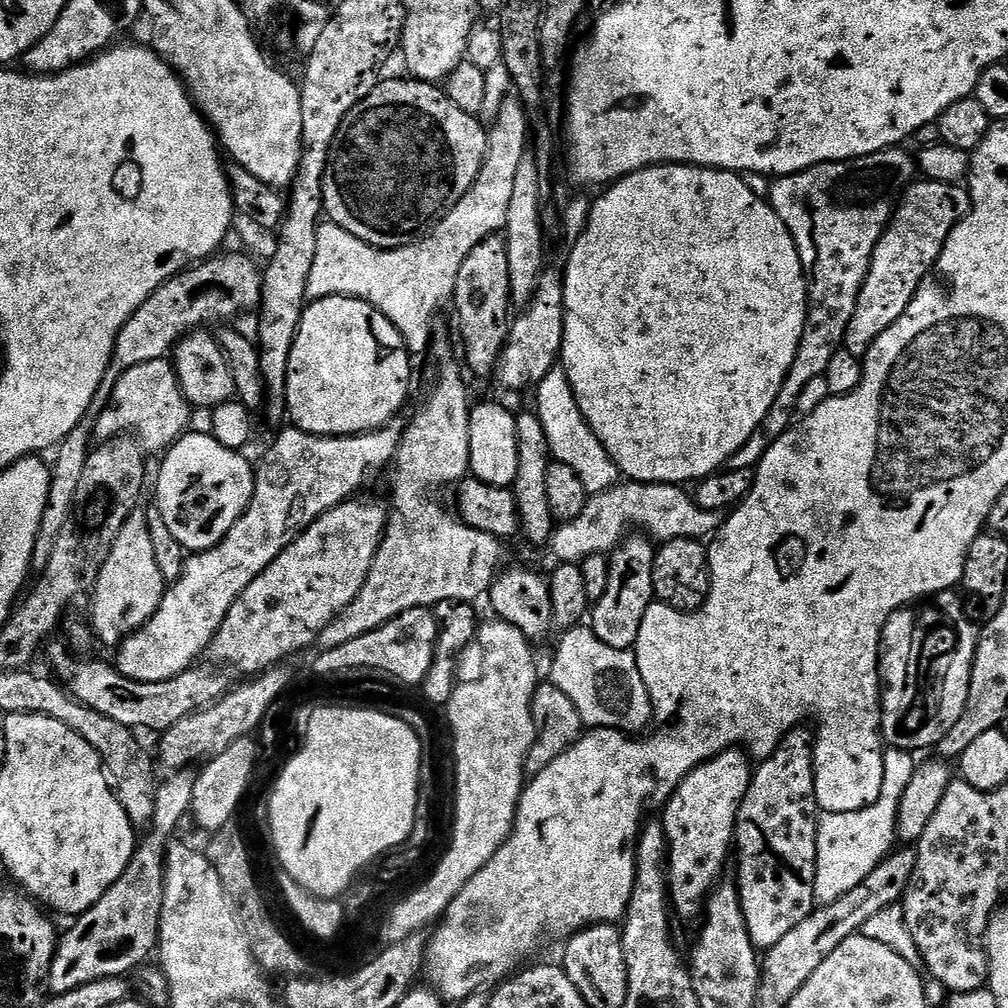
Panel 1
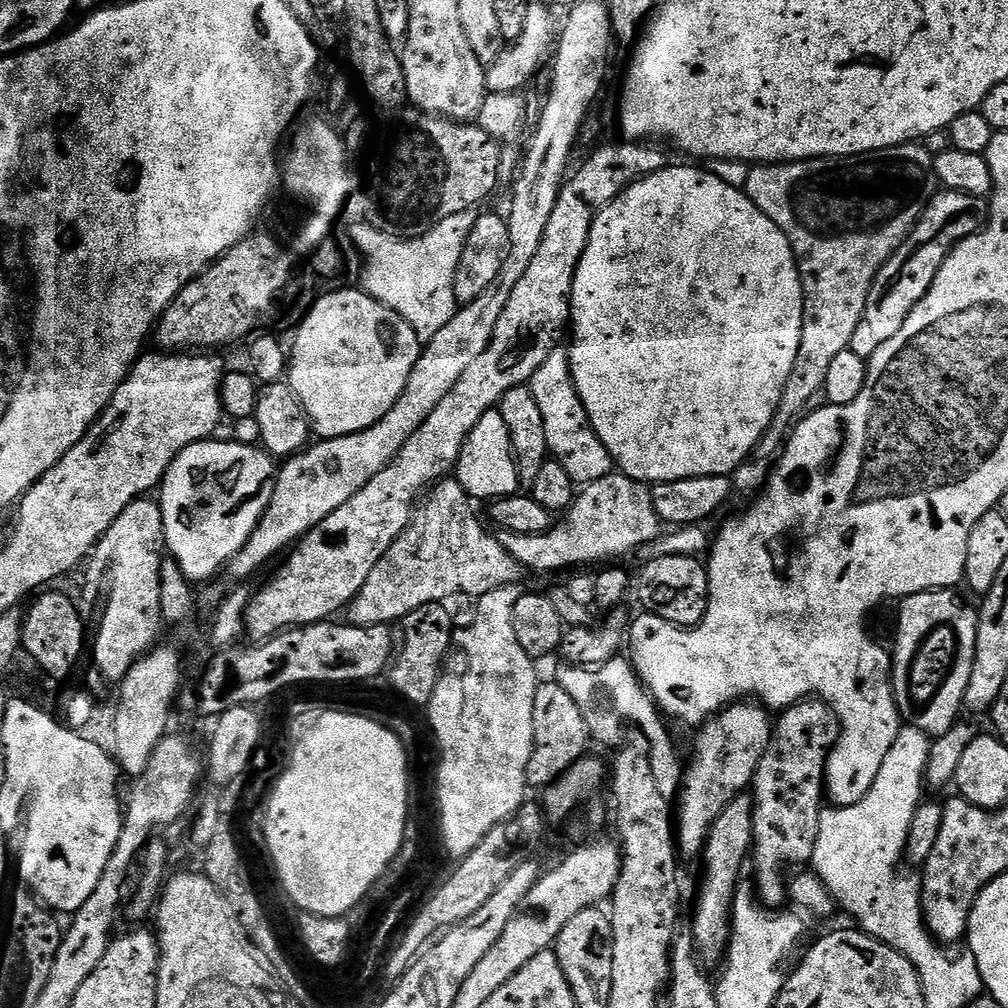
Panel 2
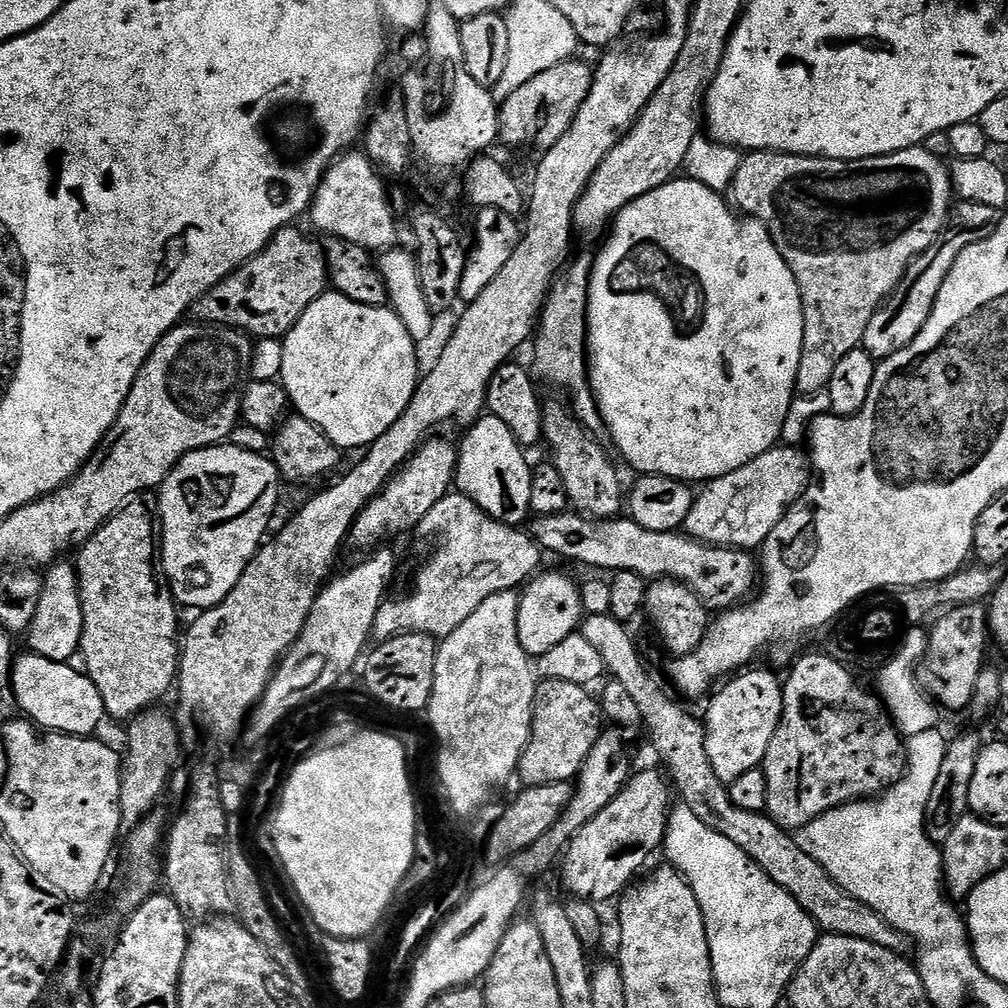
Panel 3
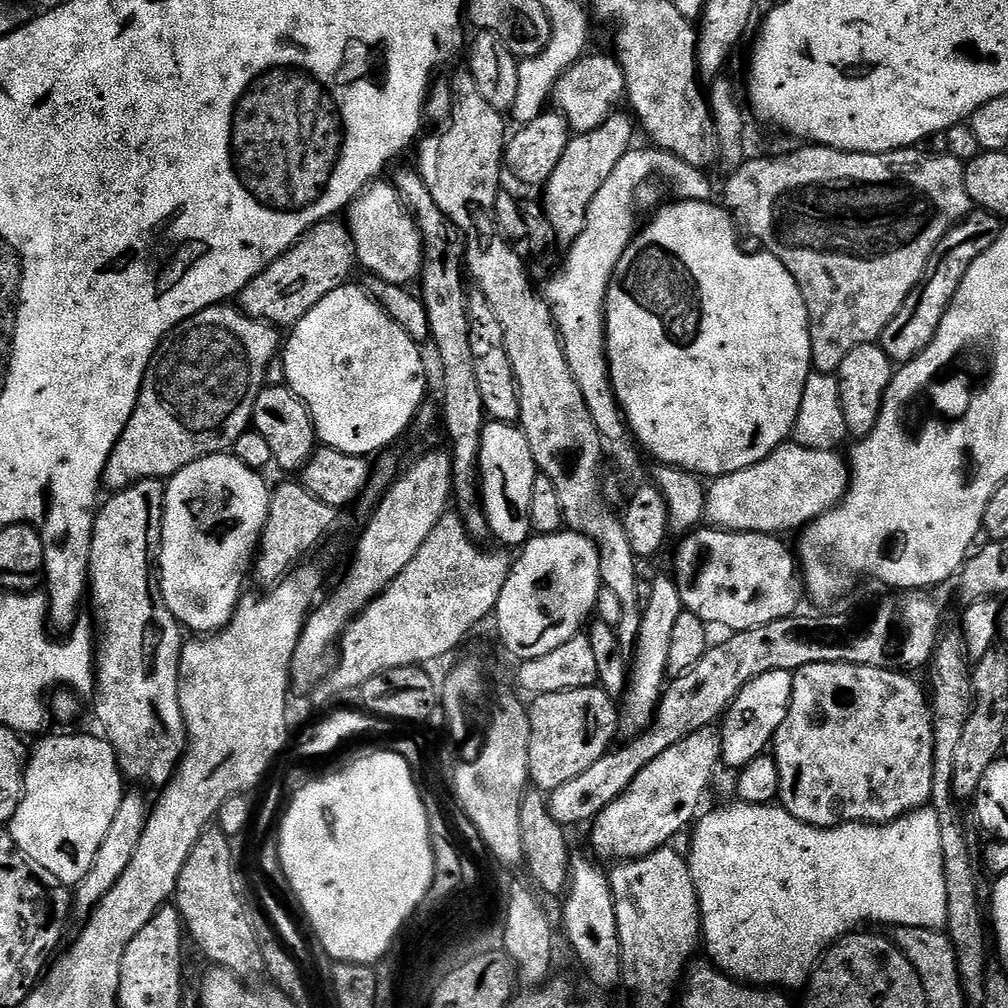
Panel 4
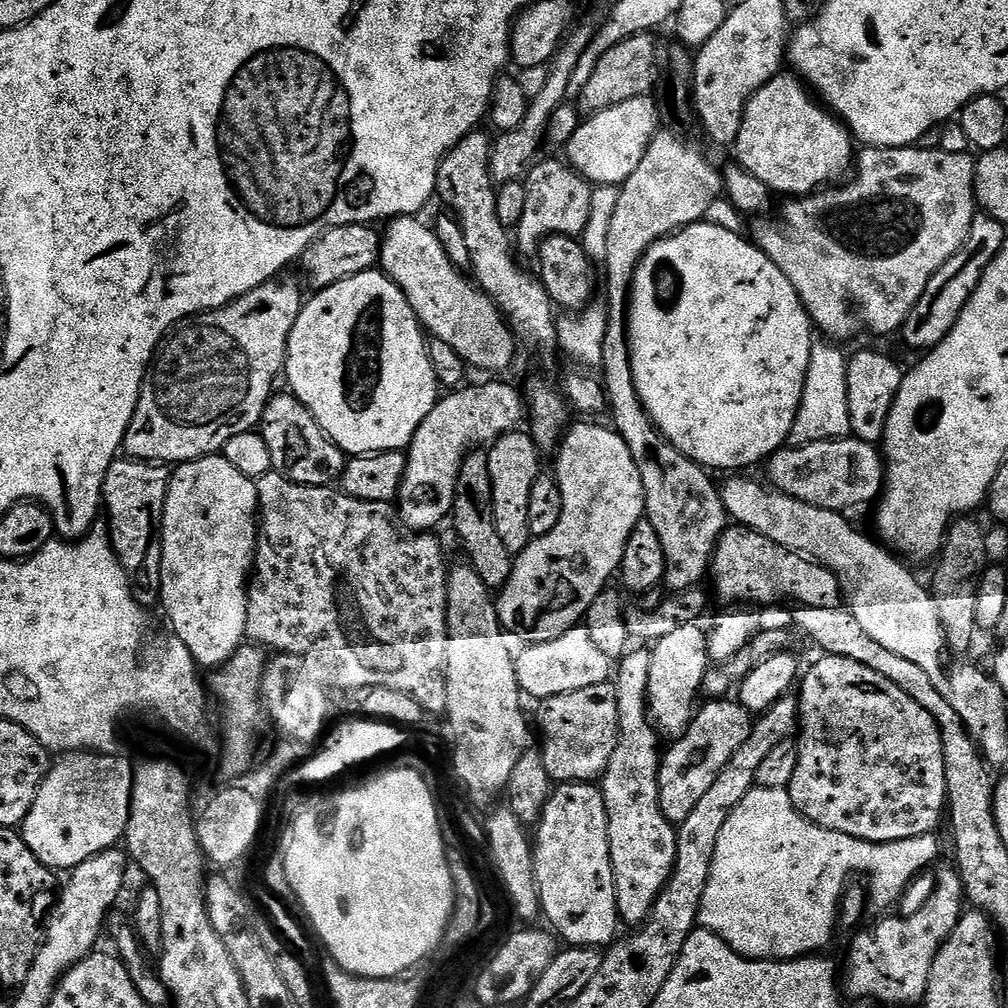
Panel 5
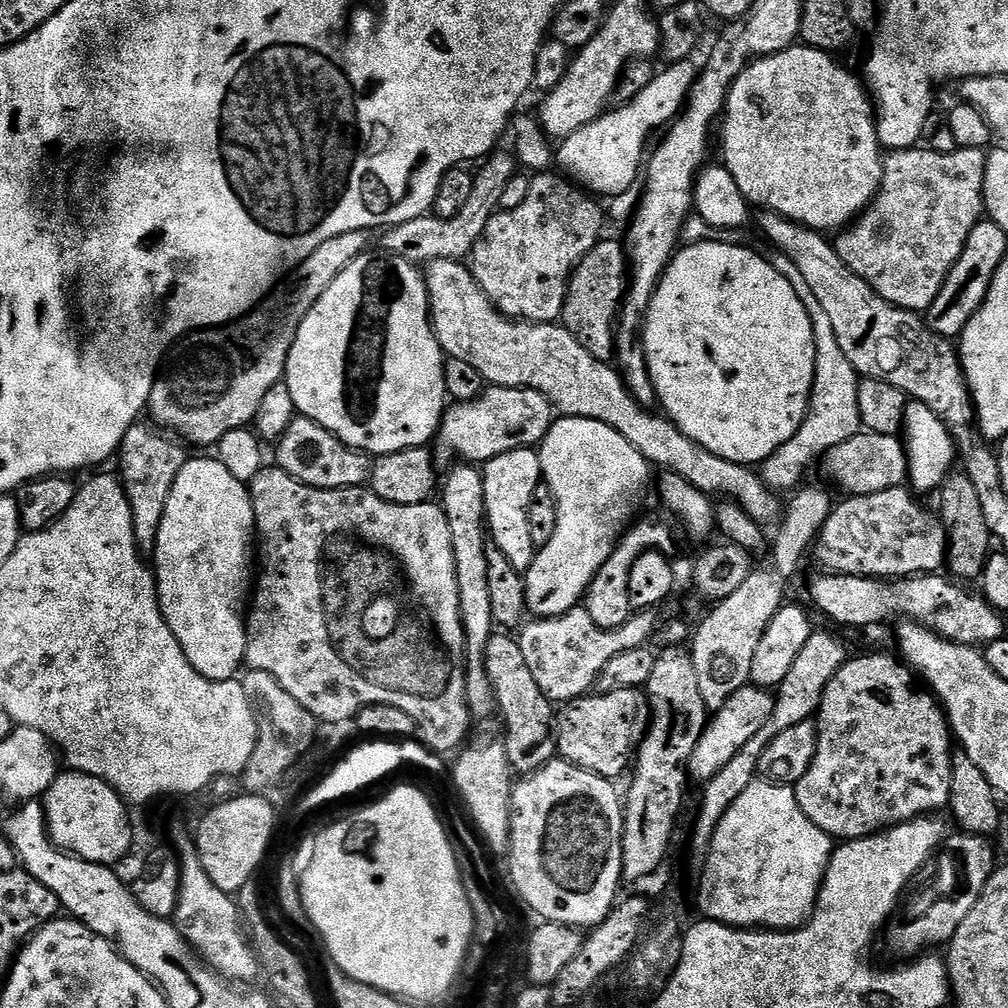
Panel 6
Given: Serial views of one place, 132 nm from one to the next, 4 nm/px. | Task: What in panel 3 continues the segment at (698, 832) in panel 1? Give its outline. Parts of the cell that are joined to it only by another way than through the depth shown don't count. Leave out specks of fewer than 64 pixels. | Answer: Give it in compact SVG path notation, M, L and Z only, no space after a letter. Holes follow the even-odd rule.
M756 667L733 675L723 685L725 688L711 697L713 700L708 704L708 717L702 720L706 734L706 758L710 758L714 774L718 774L720 781L726 785L746 774L746 770L763 765L766 750L770 750L770 738L774 738L774 730L778 730L778 722L784 713L781 677L776 677L768 668Z

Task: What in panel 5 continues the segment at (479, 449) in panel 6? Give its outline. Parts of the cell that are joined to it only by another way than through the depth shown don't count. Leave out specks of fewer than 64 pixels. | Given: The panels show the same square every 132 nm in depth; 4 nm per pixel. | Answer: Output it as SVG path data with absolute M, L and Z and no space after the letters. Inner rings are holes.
M480 384L477 388L461 387L449 391L449 396L441 395L436 401L434 410L426 414L422 426L414 434L406 452L407 468L403 482L400 484L396 499L399 523L407 530L416 534L428 534L440 523L447 521L454 506L454 486L458 482L458 470L462 466L467 453L488 446L507 432L515 432L525 423L526 404L522 399L519 387L511 388L508 384Z

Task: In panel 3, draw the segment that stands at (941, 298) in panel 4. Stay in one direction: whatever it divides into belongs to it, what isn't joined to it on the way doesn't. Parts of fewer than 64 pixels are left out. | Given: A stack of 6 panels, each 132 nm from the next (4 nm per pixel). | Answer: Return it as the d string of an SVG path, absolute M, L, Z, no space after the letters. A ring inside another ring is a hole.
M960 200L951 209L946 231L935 244L931 244L920 256L912 259L898 286L889 294L884 305L870 318L870 326L866 326L863 347L877 362L890 358L890 354L898 354L914 338L918 338L918 330L926 326L926 318L930 318L930 310L934 310L934 302L938 298L938 290L942 290L942 282L946 282L946 274L954 266L958 254L979 240L985 240L998 226L1001 213L990 206L981 206L978 202Z

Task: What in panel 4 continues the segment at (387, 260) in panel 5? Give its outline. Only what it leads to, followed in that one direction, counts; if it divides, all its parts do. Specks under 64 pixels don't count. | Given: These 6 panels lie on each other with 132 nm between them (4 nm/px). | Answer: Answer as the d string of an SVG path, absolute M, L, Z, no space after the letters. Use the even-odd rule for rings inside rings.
M373 182L348 205L346 209L346 223L352 233L352 241L356 244L356 254L361 265L365 264L373 276L381 276L386 282L394 282L405 286L411 285L419 277L424 266L424 243L416 220L408 212L408 208L400 201L395 188L388 182Z

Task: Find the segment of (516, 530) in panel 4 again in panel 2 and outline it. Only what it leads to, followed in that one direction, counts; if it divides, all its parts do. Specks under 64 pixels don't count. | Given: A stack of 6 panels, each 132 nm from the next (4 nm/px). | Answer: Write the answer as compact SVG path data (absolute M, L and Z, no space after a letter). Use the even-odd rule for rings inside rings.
M498 410L487 412L478 418L478 426L470 430L462 446L454 476L460 479L461 486L476 500L495 502L504 496L515 496L521 491L522 481L516 468L516 456L512 452L510 430L506 430L506 422L502 422L502 414Z

